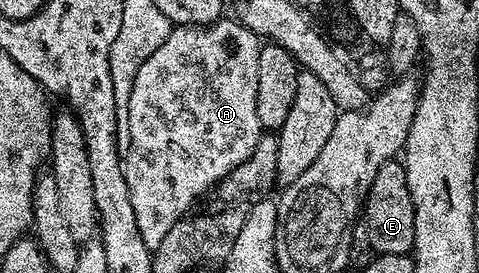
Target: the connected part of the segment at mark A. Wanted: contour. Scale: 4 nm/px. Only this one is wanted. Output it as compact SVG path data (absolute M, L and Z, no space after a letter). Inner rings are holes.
M225 16L210 26L173 26L169 31L167 40L143 60L143 68L139 68L135 75L135 84L131 88L131 100L129 101L129 111L127 112L127 124L131 128L131 140L128 150L123 154L123 165L125 168L125 179L127 180L127 192L131 192L131 209L135 211L135 224L139 224L139 232L143 236L143 244L152 252L159 244L163 244L163 236L175 228L175 224L181 221L190 213L189 210L196 204L197 198L204 199L209 191L217 183L226 178L236 166L243 164L251 152L255 152L255 144L263 136L261 125L259 124L259 108L257 107L257 97L259 96L259 52L262 43L257 35L253 34L232 17Z

